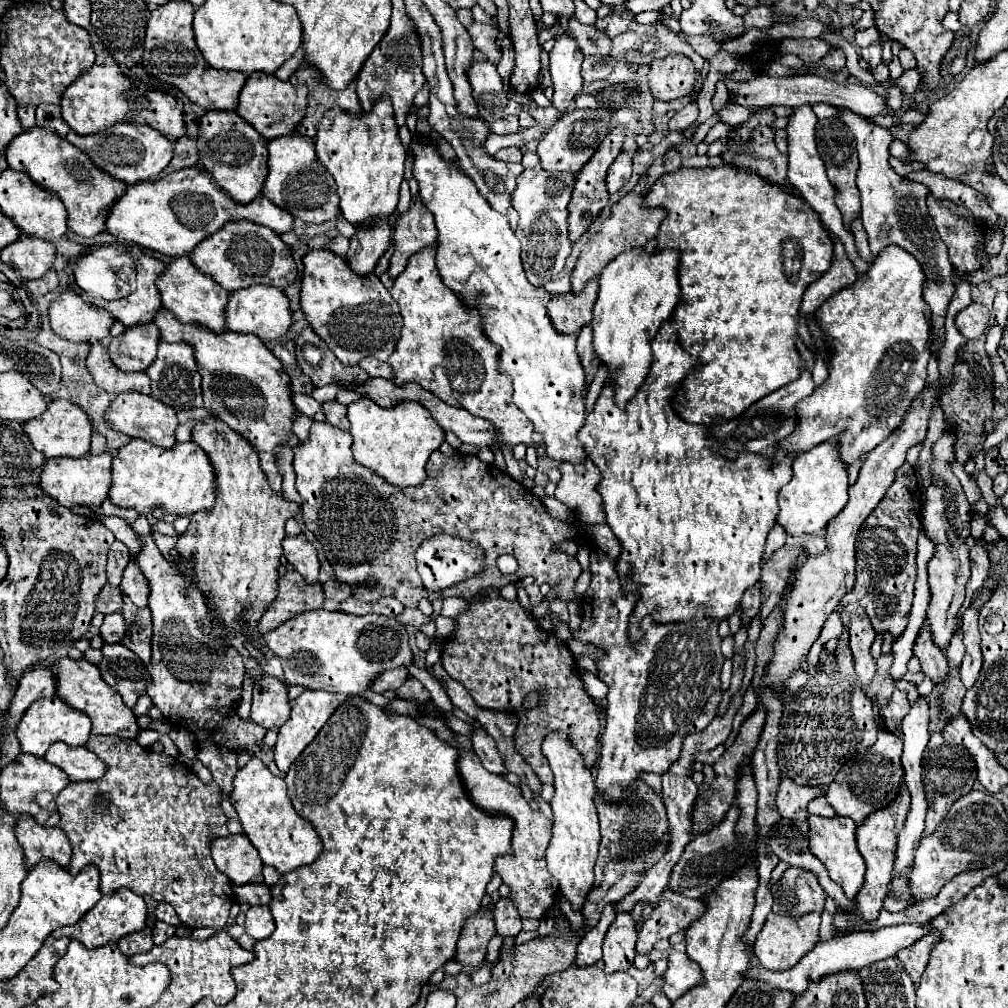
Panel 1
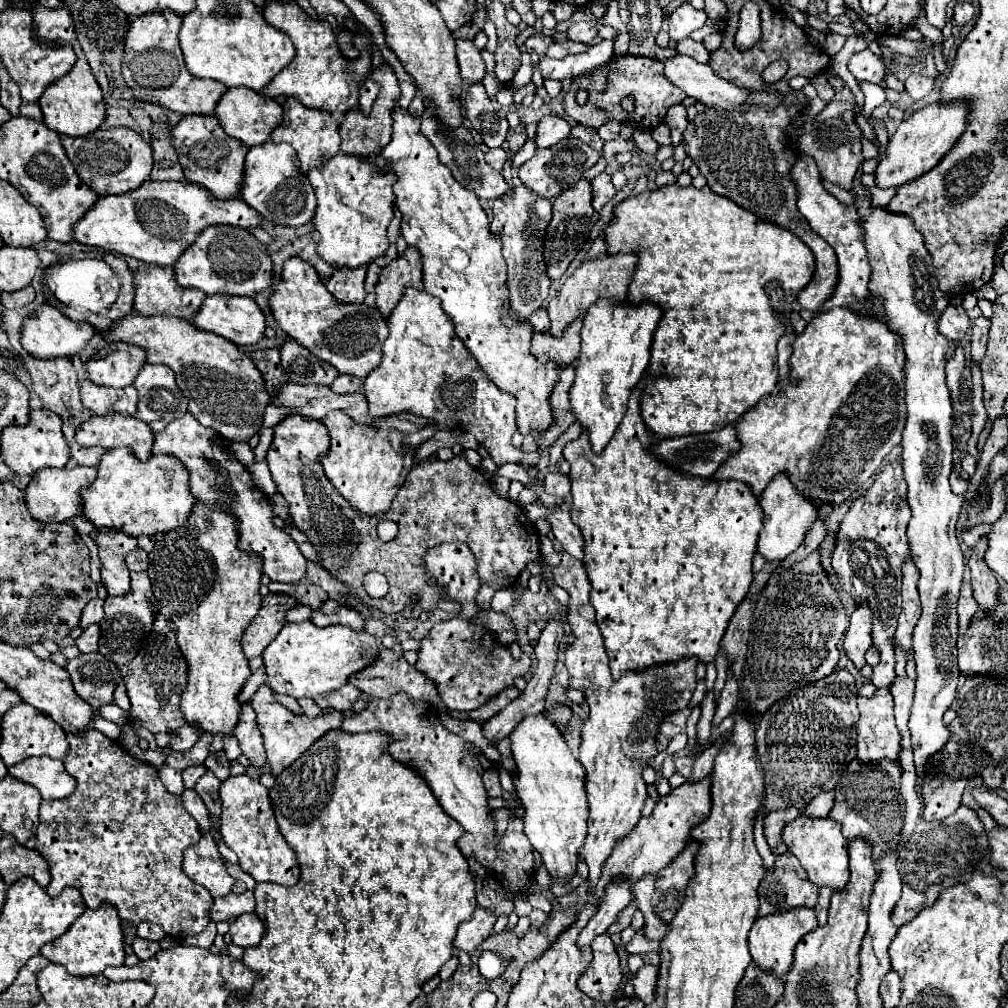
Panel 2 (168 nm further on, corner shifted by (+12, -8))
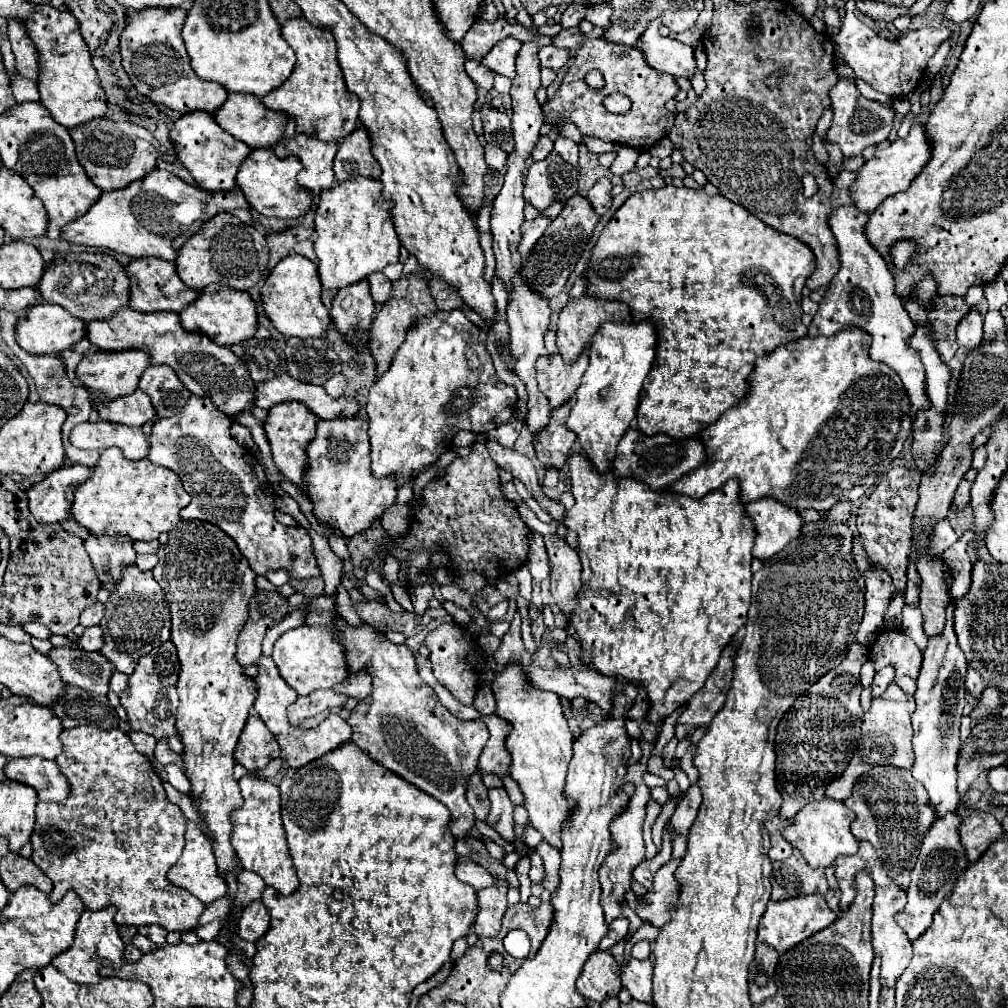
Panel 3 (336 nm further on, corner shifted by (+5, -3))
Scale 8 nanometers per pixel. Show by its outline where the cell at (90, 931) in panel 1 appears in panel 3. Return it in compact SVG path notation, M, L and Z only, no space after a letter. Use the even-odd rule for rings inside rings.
M108 906L108 908L102 908L98 912L84 910L80 920L78 920L78 926L76 926L72 946L68 950L60 952L52 960L52 966L56 966L72 982L78 982L78 984L98 984L102 980L100 974L98 974L98 970L101 967L114 966L114 968L120 968L125 965L125 944L122 942L120 934L118 934L116 924L114 924L116 912L118 912L116 906Z

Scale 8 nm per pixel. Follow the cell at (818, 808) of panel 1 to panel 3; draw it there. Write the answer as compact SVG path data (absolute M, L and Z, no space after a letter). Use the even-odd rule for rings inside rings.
M892 682L880 698L872 698L870 710L862 718L862 736L858 740L858 748L856 748L848 768L842 772L842 776L830 782L830 786L826 790L826 798L832 798L832 800L848 798L858 776L864 774L866 770L874 768L876 764L910 768L914 764L912 726L910 726L912 712L914 712L914 698L910 694L904 694L900 690L900 686L896 686L896 682Z

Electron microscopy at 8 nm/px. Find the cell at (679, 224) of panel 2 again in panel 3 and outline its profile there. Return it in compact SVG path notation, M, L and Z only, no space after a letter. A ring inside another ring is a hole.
M670 184L670 186L664 186L660 190L652 188L652 190L642 190L642 192L632 194L616 210L616 214L612 216L608 226L602 230L586 268L588 268L588 274L586 274L588 294L626 302L630 306L634 322L652 320L656 324L656 332L658 332L656 358L654 358L654 364L652 364L646 380L644 380L642 392L640 392L640 406L638 406L638 416L636 416L638 428L648 436L662 432L662 434L672 436L672 438L688 438L688 436L698 436L712 422L716 422L722 416L722 412L730 410L732 406L740 404L740 400L746 398L748 388L750 388L750 374L754 370L756 356L764 356L764 354L772 352L778 344L782 344L782 340L796 338L796 334L806 334L806 326L800 320L802 318L800 298L802 298L802 288L804 288L806 280L810 278L812 270L816 268L816 258L804 242L800 242L798 238L792 238L788 234L780 234L778 230L772 230L768 224L760 222L760 218L756 218L754 214L748 214L748 210L726 200L722 194L708 196L702 188L692 190L692 188L686 188L686 186L676 188L676 186Z

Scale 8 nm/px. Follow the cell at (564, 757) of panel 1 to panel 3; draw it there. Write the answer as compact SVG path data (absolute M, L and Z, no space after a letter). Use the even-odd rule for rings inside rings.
M506 666L496 680L492 690L496 696L496 714L512 724L512 732L506 738L506 746L512 754L510 776L518 782L524 794L524 808L528 810L530 826L534 826L546 842L560 850L560 832L568 816L576 812L576 802L564 798L566 770L572 760L574 736L564 718L564 708L554 692L544 692L526 682L520 666Z

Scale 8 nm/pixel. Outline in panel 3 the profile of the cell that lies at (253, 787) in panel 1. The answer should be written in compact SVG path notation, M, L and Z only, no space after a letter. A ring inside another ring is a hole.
M242 776L238 780L244 804L236 814L232 814L232 846L242 860L246 870L252 870L262 876L268 886L274 886L280 894L292 894L298 888L296 870L292 866L292 856L288 854L286 834L280 820L280 792L268 780Z

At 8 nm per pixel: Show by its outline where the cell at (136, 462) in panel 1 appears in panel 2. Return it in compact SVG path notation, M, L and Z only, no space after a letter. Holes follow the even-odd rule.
M125 447L109 449L97 465L97 479L81 491L83 515L95 527L111 527L131 537L167 533L187 523L189 511L195 503L189 491L189 473L181 461L159 455L149 461L139 461L125 451Z

